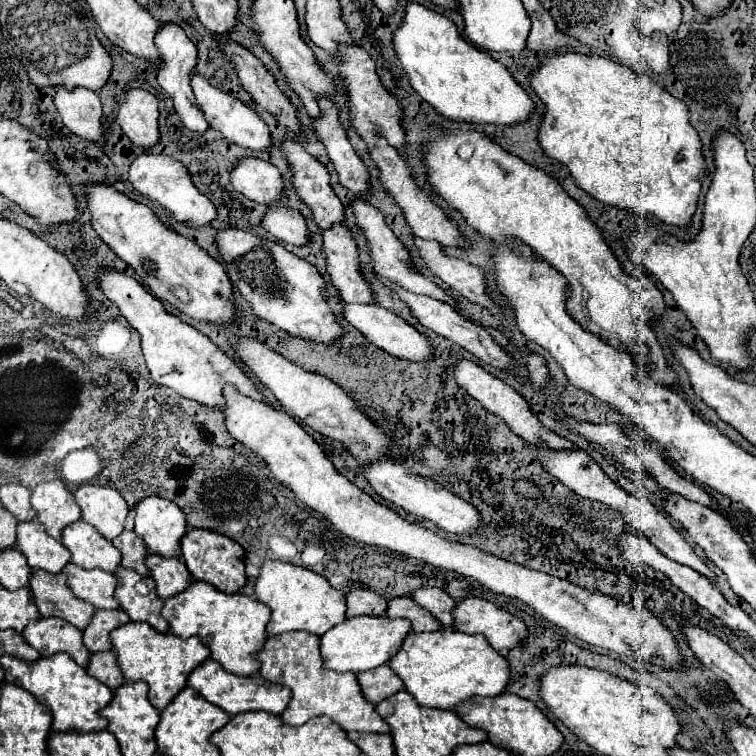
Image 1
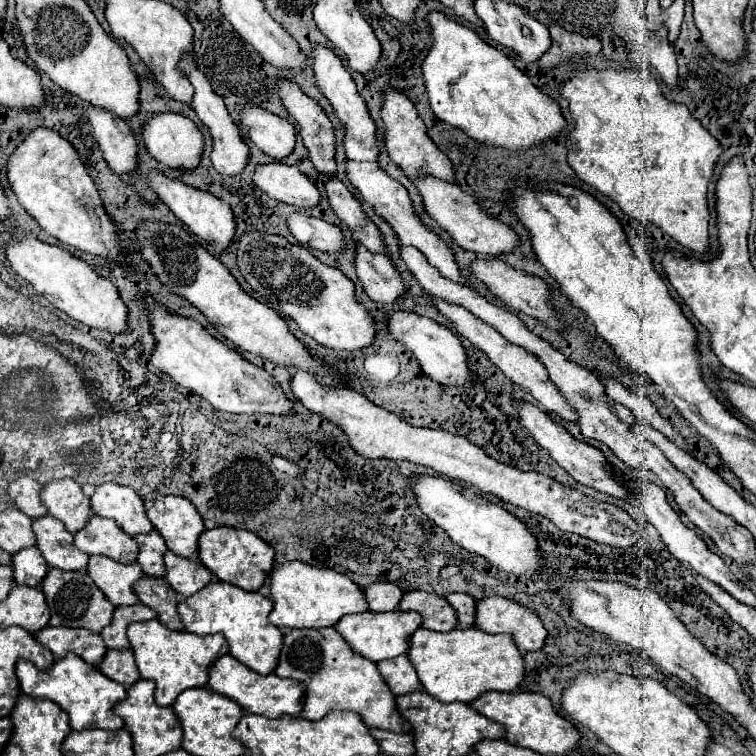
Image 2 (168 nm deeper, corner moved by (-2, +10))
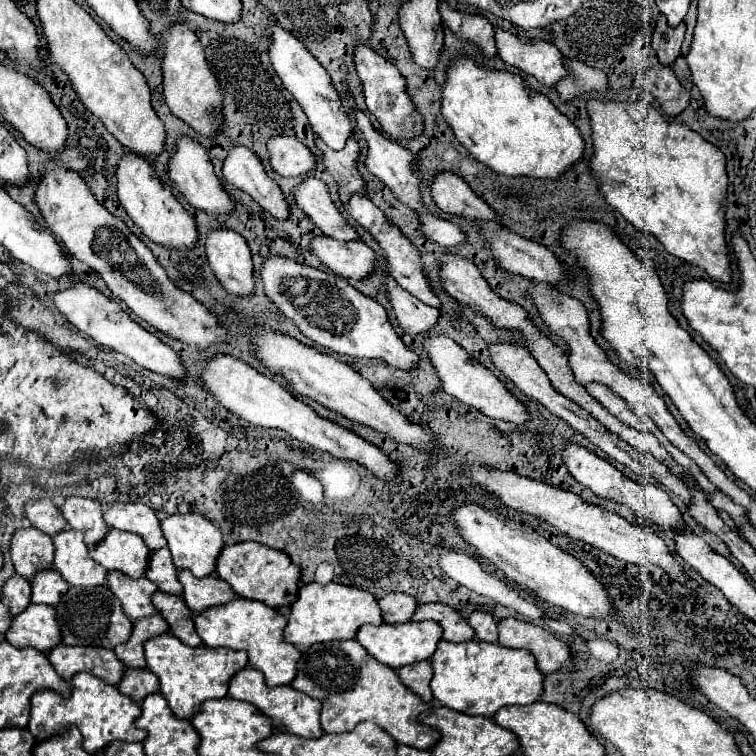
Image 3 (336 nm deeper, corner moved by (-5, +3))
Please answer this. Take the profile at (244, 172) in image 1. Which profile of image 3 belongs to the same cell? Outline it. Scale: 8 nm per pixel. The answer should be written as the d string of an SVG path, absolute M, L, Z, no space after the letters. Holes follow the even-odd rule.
M305 177L295 187L295 203L297 207L329 237L349 241L359 239L357 231L343 221L335 205L331 203L331 197L327 193L327 185L321 179Z

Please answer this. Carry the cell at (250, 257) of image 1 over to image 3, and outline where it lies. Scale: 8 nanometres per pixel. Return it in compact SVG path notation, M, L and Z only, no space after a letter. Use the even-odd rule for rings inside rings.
M271 255L263 261L261 281L265 295L277 305L277 309L317 345L339 355L381 359L399 369L413 369L417 365L417 353L407 349L399 339L387 319L385 309L371 297L359 293L343 277L301 265L283 255Z

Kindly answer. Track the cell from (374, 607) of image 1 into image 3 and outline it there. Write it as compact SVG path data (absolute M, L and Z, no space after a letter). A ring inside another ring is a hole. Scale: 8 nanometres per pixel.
M389 593L379 599L379 607L385 623L403 623L411 619L417 601L407 593Z

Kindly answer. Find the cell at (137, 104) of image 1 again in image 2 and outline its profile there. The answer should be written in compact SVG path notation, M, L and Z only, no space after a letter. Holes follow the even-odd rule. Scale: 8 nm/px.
M156 114L152 120L142 130L142 140L150 152L152 158L162 162L164 166L172 170L182 170L182 172L192 172L198 168L202 152L204 152L204 136L198 130L198 126L180 114Z

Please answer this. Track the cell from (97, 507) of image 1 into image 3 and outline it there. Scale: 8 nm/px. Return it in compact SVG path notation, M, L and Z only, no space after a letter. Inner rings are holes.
M113 503L103 513L105 523L111 529L131 531L143 537L145 545L155 551L167 545L163 539L163 533L159 529L159 517L157 513L141 503Z

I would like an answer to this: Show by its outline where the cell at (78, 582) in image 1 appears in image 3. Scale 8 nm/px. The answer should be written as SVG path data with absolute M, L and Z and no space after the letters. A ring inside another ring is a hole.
M109 571L107 587L121 601L123 613L131 621L137 621L141 617L149 617L149 615L157 613L151 603L151 595L157 591L157 587L147 577L131 579L129 575L125 575L121 571Z

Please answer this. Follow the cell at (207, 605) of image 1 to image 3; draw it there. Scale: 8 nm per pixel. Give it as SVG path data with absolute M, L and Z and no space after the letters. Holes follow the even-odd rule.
M235 597L231 603L215 605L215 607L209 607L207 611L197 613L193 617L193 623L201 641L207 647L229 647L229 649L247 651L249 665L253 669L259 669L265 675L265 683L269 687L289 685L293 681L299 651L295 645L289 645L283 639L283 627L287 621L277 609L261 601Z

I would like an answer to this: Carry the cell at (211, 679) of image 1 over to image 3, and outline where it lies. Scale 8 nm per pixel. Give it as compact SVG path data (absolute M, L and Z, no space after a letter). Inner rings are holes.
M245 667L241 671L237 671L231 681L229 681L229 697L239 699L239 701L249 701L251 705L255 705L263 715L267 715L273 723L275 731L281 733L293 733L293 735L301 735L301 737L319 737L321 725L319 725L319 713L321 713L321 701L311 699L309 695L293 689L291 685L279 685L279 687L267 687L263 681L261 671L253 669L253 667Z

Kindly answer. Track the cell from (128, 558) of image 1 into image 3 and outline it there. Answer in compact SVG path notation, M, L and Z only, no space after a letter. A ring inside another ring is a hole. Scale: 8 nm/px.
M167 547L151 553L151 561L149 561L149 567L147 567L145 577L147 577L149 581L153 581L159 591L173 593L173 595L181 595L183 587L181 587L181 583L177 581L177 573L179 573L179 571L177 571L177 567L173 565L173 561L171 561L171 551L169 551Z

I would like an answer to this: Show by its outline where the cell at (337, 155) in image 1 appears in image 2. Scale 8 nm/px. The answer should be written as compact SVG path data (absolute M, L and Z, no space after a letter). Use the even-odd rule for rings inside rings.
M348 160L346 172L348 172L348 178L350 178L350 182L354 184L354 188L358 188L358 192L362 194L362 198L364 198L368 204L372 204L374 210L394 228L394 232L398 234L402 246L414 246L414 248L418 248L418 250L426 256L426 260L428 260L434 268L438 268L438 272L440 272L442 276L446 276L448 280L454 280L454 282L464 284L464 286L470 284L466 278L462 278L452 248L446 246L446 244L442 242L442 238L440 238L438 234L434 234L430 228L426 228L426 226L422 224L422 220L416 216L414 206L412 206L412 200L410 200L406 188L404 188L400 182L396 182L396 180L390 178L384 170L380 170L380 166L378 166L376 162L352 162L352 160Z

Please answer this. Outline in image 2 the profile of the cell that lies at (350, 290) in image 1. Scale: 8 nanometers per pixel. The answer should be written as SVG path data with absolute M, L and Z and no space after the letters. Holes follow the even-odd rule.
M362 244L356 252L356 272L362 282L364 292L382 304L396 304L408 294L400 272L392 266L390 258L384 254L370 254Z

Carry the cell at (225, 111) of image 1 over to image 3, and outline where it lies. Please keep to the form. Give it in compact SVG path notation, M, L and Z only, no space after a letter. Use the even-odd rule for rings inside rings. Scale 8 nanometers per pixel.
M273 135L267 141L267 149L273 171L277 171L283 177L305 175L315 167L315 155L295 137Z

